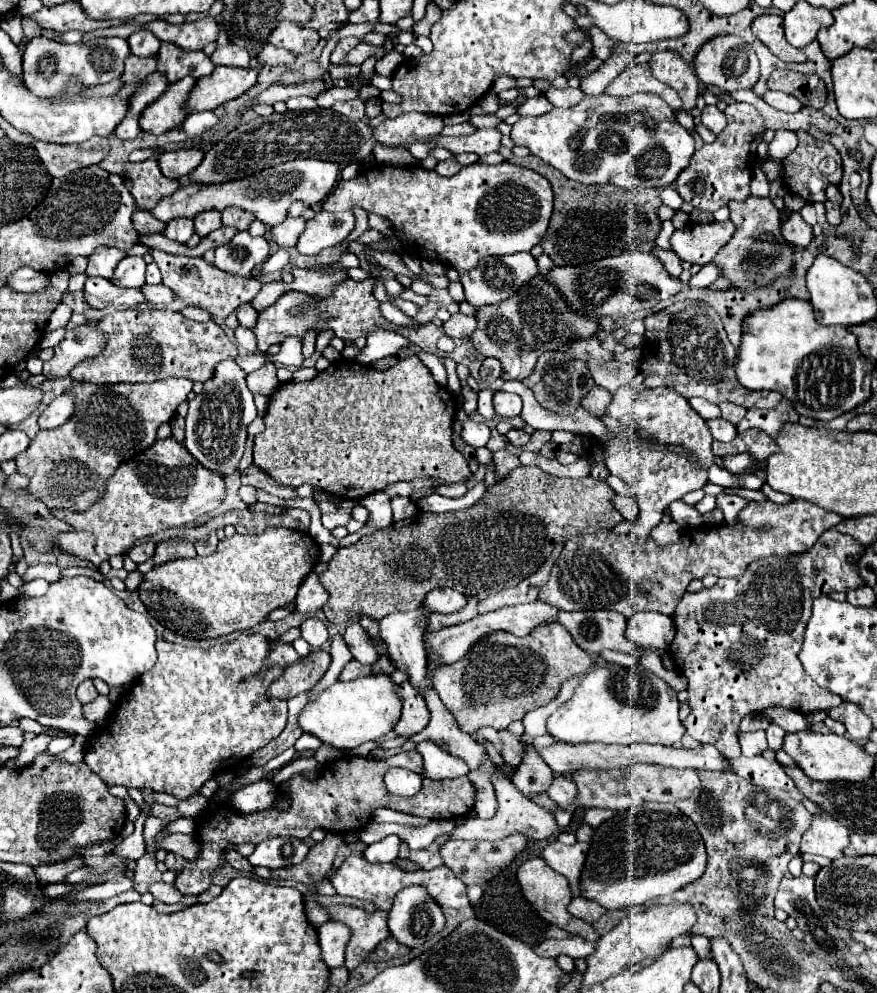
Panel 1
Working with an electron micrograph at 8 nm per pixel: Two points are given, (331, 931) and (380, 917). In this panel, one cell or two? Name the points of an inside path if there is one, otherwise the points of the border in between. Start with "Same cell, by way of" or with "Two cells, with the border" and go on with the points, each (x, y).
Two cells, with the border (329, 921), (338, 921), (344, 923), (346, 924), (346, 926), (350, 927), (350, 930), (352, 930), (352, 937), (345, 951), (344, 965)

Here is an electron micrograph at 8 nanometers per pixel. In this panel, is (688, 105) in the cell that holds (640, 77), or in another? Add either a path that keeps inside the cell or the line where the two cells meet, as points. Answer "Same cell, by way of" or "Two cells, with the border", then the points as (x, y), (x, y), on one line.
Two cells, with the border (648, 64), (650, 72), (652, 76), (656, 77), (656, 80), (667, 84), (678, 93), (681, 100), (681, 108)

